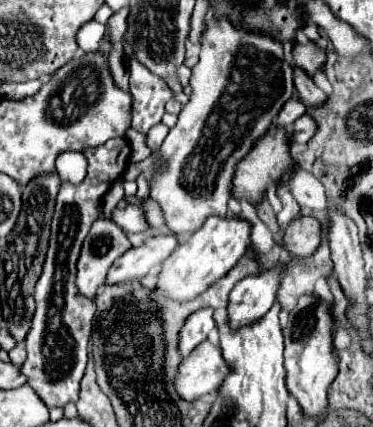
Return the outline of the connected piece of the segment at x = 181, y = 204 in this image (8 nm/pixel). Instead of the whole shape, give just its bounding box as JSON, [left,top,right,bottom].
[148,17,292,233]

